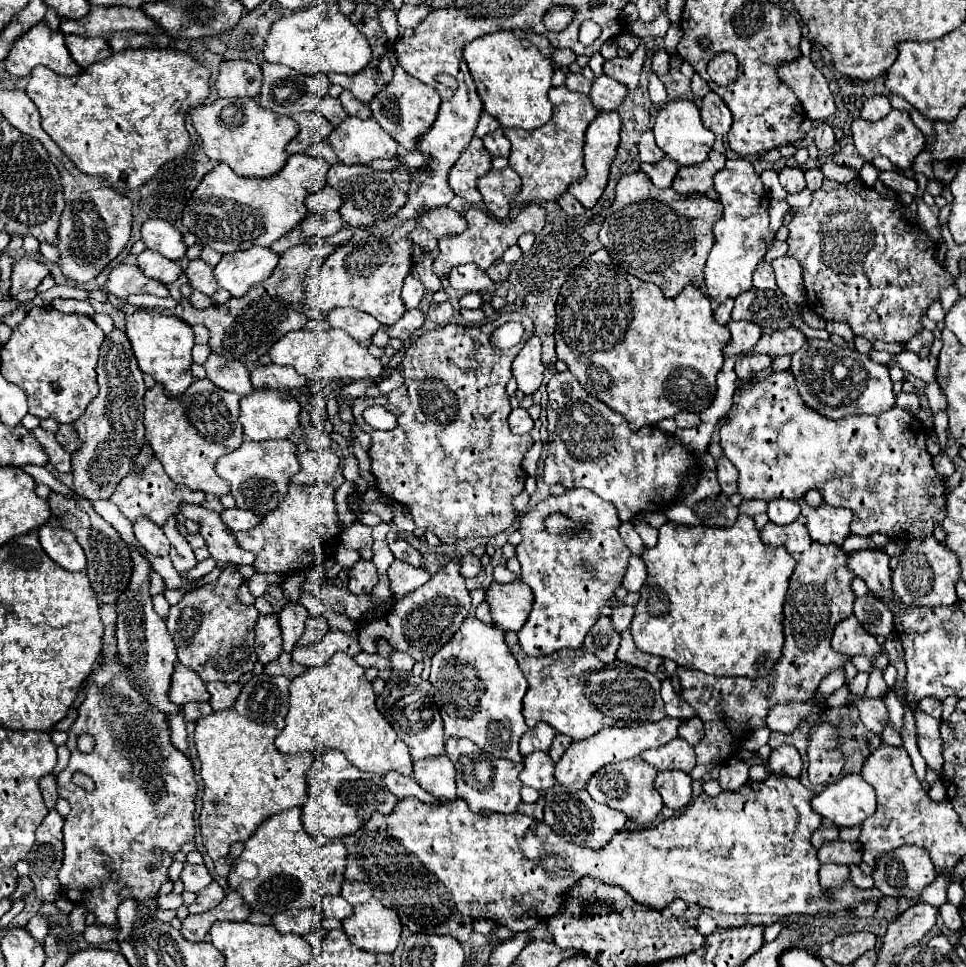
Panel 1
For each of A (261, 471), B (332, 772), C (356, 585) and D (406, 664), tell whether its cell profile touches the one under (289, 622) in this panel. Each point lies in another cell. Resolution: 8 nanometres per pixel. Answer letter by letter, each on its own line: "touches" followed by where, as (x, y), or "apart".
A: apart
B: apart
C: apart
D: apart

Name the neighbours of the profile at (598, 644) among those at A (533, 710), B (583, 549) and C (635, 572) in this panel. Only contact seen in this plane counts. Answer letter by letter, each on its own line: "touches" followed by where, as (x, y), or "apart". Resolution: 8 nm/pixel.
A: touches (595, 656)
B: touches (589, 630)
C: apart

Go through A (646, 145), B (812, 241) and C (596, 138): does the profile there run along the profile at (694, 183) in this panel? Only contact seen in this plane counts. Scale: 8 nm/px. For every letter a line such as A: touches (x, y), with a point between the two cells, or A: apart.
A: apart
B: apart
C: apart

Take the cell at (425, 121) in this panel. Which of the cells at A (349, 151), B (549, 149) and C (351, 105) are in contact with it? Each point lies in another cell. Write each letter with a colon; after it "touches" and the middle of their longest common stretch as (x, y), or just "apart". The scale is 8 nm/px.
A: touches (388, 133)
B: apart
C: touches (370, 110)

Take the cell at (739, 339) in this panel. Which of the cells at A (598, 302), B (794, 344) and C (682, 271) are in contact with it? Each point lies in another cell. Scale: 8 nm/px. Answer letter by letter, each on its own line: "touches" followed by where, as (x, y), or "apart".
A: touches (728, 342)
B: touches (754, 344)
C: apart

